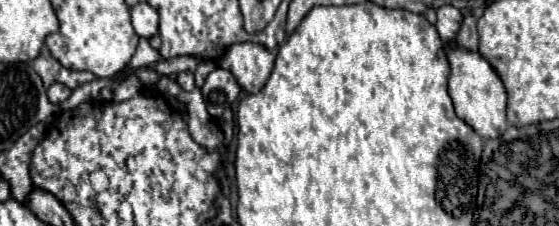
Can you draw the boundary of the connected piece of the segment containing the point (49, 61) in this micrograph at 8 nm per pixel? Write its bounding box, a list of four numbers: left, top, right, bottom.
[33,46,95,88]

